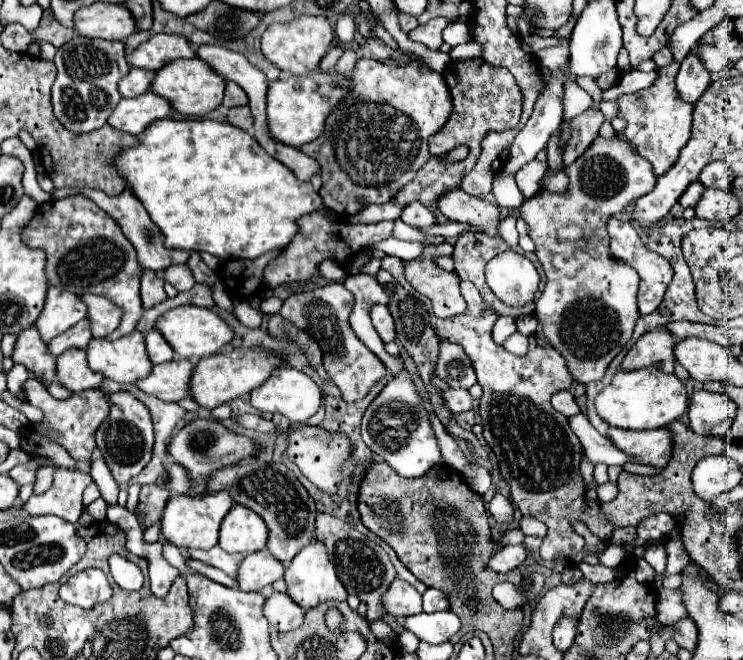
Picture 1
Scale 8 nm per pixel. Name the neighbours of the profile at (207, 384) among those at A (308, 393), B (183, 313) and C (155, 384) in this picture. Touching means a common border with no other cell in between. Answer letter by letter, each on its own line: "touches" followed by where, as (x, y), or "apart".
A: touches (266, 379)
B: touches (212, 354)
C: touches (189, 378)

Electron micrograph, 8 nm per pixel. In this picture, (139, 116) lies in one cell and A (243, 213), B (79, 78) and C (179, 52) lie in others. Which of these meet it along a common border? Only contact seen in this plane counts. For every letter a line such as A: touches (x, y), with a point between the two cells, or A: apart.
A: touches (152, 122)
B: touches (112, 111)
C: apart

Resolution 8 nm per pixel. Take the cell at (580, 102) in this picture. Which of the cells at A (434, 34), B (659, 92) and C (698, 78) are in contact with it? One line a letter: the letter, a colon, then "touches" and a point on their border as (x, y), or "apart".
A: apart
B: apart
C: apart

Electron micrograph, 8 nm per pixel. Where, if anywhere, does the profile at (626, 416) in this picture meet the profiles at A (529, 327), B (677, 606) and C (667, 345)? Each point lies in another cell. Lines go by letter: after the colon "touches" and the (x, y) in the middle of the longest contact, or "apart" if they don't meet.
A: apart
B: apart
C: touches (647, 367)

